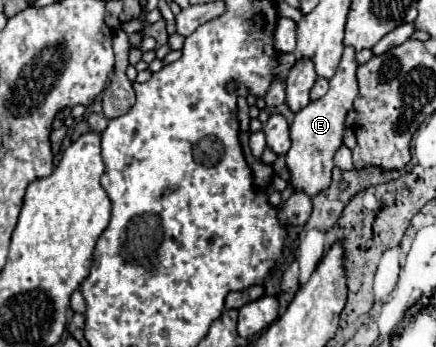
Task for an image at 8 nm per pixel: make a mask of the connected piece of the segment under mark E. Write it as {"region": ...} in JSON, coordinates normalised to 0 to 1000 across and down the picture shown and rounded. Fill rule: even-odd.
{"region":[[[791,133],[778,196],[773,196],[768,219],[755,231],[755,265],[741,282],[718,288],[700,311],[690,311],[677,329],[677,346],[667,357],[667,409],[672,415],[658,438],[658,484],[667,496],[672,542],[700,548],[709,565],[722,565],[727,553],[745,548],[745,536],[755,536],[755,524],[759,524],[764,444],[787,415],[782,392],[791,375],[791,334],[810,311],[810,288],[823,271],[814,202],[819,202],[814,138]]]}

